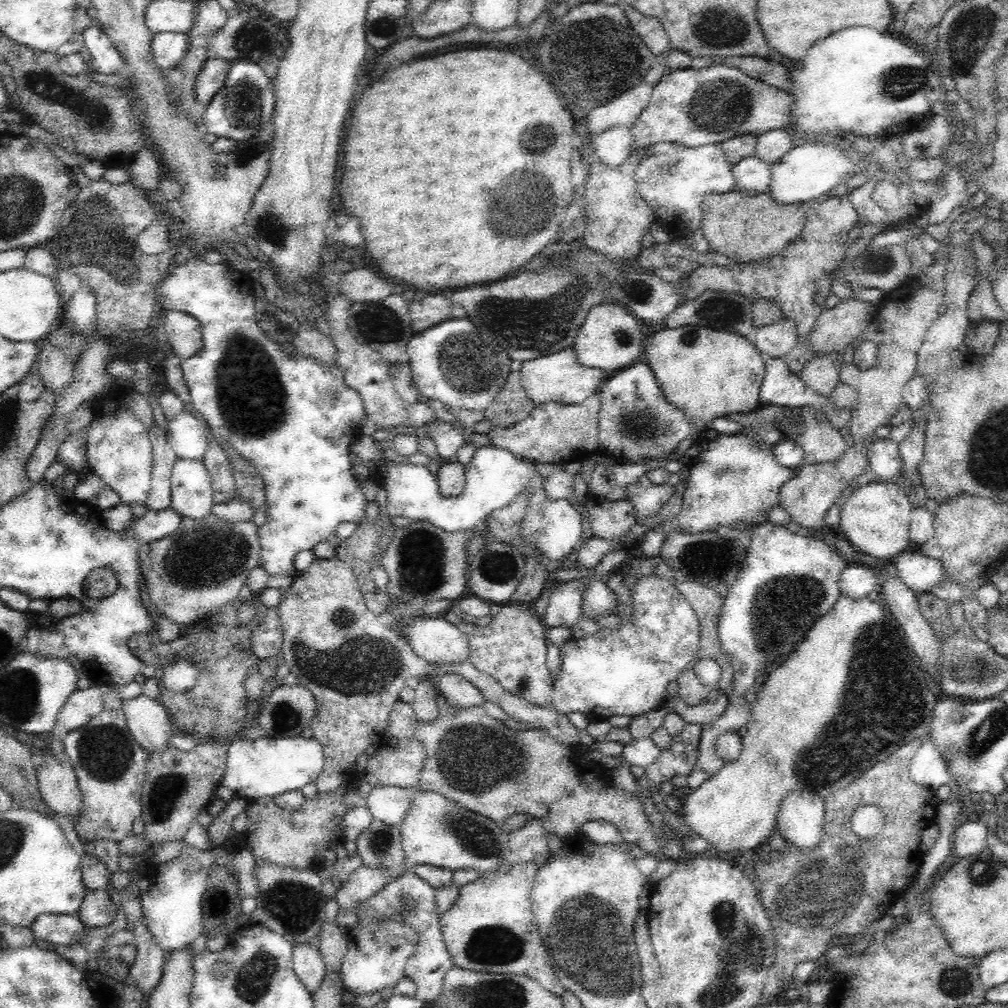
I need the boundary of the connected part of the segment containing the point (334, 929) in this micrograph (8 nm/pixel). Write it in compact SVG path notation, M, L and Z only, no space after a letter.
M324 921L319 932L318 947L327 971L341 972L341 962L347 953L347 936L336 925L335 921Z

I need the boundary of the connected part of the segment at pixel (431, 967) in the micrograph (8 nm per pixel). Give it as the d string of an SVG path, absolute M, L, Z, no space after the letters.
M411 868L400 876L394 876L387 885L374 896L360 902L355 907L359 921L368 917L381 919L392 917L412 926L417 932L418 946L409 956L405 967L405 977L416 983L415 997L423 1003L430 1003L439 997L446 974L454 967L450 953L447 951L440 928L440 913L437 907L437 889L424 882Z

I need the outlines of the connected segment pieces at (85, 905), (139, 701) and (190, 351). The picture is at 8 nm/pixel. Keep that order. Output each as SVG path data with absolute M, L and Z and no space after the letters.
M98 889L86 893L77 916L88 931L95 926L110 924L115 919L116 911L108 892L105 889Z
M138 696L122 704L127 728L148 753L163 750L177 733L162 704L148 696Z
M167 310L162 325L167 343L172 345L171 350L178 357L187 360L201 350L201 324L193 316L178 310Z

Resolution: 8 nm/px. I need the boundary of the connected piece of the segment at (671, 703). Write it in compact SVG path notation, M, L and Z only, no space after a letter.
M713 689L710 698L698 706L686 705L678 694L670 696L667 692L663 706L668 712L678 714L687 724L702 727L722 716L729 703L730 699L724 691Z

